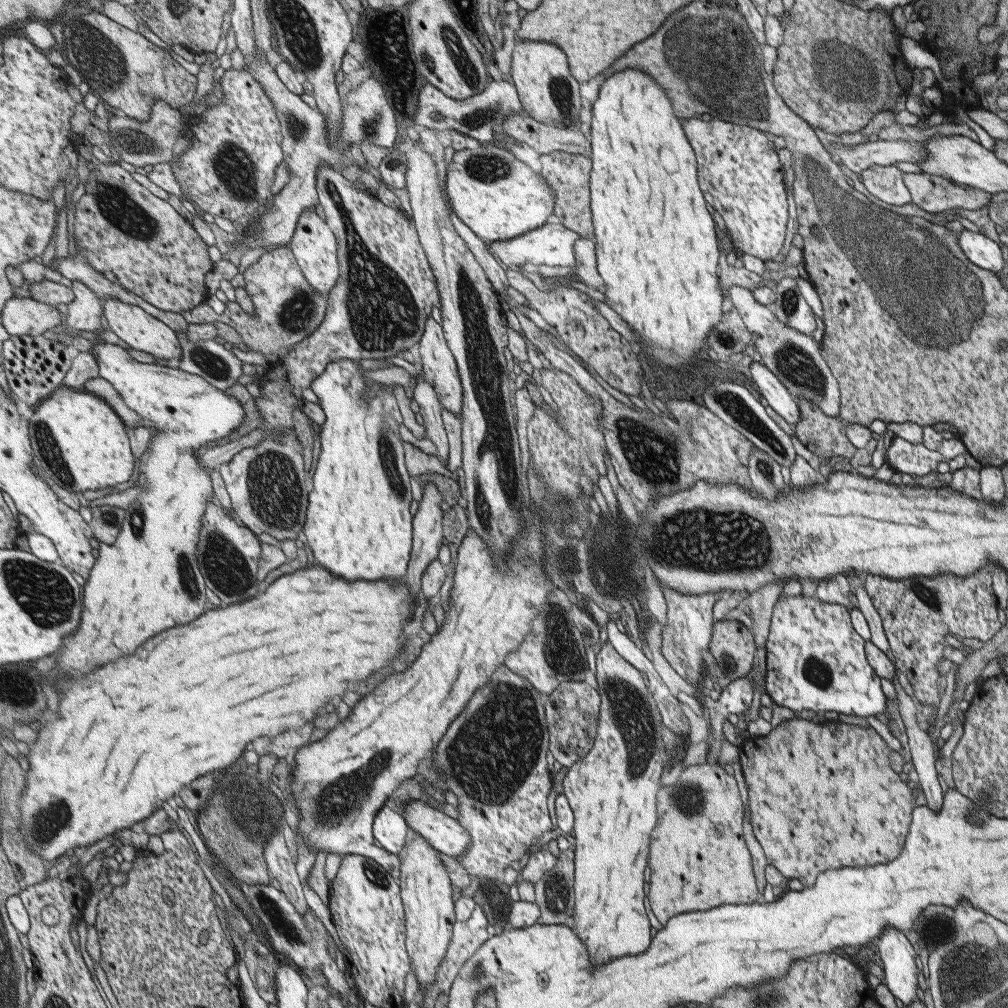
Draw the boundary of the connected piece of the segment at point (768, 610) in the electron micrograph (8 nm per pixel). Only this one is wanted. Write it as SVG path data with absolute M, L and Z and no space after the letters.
M783 580L769 582L766 586L751 592L748 599L750 619L752 620L751 634L758 649L765 646L770 631L770 620L776 601L782 593L785 583Z

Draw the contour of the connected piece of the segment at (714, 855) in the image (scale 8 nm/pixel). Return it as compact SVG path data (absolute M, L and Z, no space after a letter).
M718 764L690 766L686 772L693 772L694 782L680 779L666 786L666 794L673 794L674 806L662 814L662 824L658 822L653 830L654 846L650 846L650 866L654 866L654 870L650 873L650 889L647 893L651 909L663 926L677 914L710 910L724 904L754 904L758 898L752 860L744 846L742 822L738 818L738 812L742 812L744 818L744 806L736 780L726 776Z

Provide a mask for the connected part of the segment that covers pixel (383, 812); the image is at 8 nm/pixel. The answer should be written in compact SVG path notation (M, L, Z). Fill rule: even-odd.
M382 807L376 816L374 834L378 842L391 853L399 854L406 844L409 826L399 812L390 807Z

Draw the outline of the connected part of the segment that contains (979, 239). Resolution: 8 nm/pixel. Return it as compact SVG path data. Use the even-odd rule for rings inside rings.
M962 231L958 236L958 243L966 258L969 258L969 261L976 266L982 267L984 270L991 270L995 274L1004 268L1004 258L1002 258L1000 246L994 240L986 238L983 233Z

